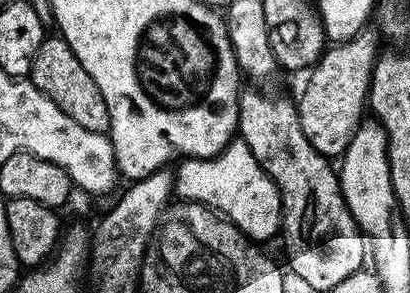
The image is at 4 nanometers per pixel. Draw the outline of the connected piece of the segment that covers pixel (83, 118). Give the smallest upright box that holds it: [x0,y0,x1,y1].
[31,34,109,133]

